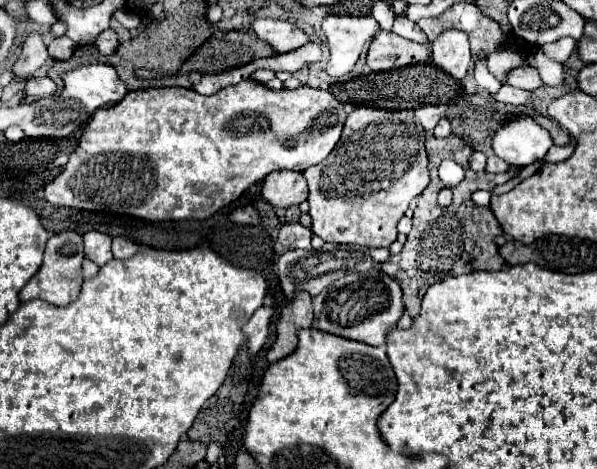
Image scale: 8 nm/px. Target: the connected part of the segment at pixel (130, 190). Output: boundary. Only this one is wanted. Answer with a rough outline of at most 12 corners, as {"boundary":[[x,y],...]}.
{"boundary":[[130,91],[50,205],[208,219],[338,143],[328,91]]}

